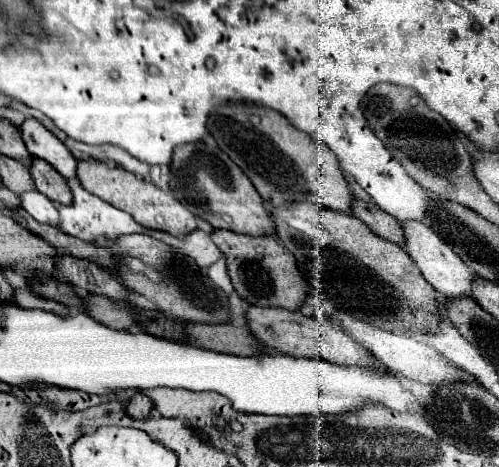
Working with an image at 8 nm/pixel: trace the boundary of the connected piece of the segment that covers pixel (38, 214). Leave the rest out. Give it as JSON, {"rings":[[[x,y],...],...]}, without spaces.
{"rings":[[[36,189],[26,191],[24,195],[20,195],[20,201],[22,201],[22,209],[26,209],[36,221],[50,223],[50,225],[58,223],[58,211],[56,211],[54,203],[40,191],[36,191]]]}

